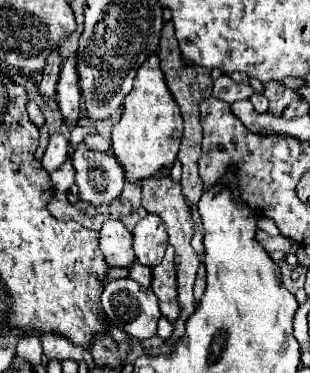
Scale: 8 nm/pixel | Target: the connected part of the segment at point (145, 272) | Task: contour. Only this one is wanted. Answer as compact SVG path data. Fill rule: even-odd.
M134 262L132 268L128 268L128 270L130 270L130 278L132 280L140 282L140 286L144 286L144 288L150 288L150 284L152 284L152 268Z

